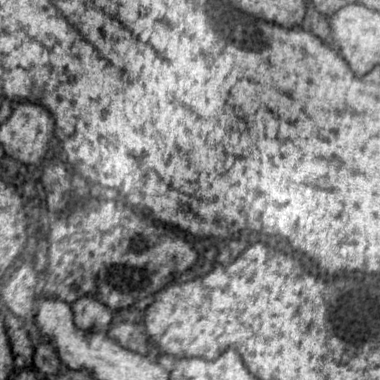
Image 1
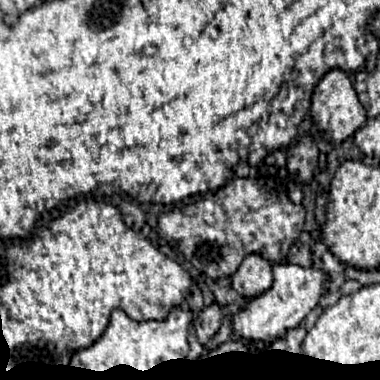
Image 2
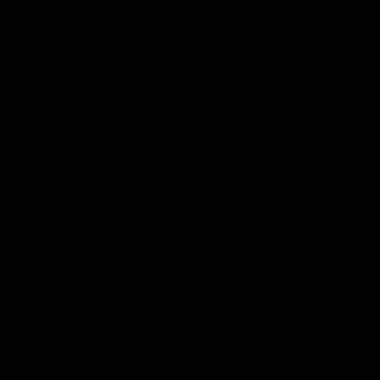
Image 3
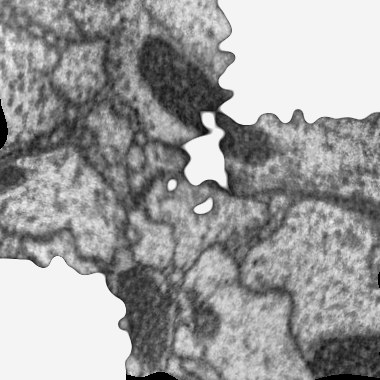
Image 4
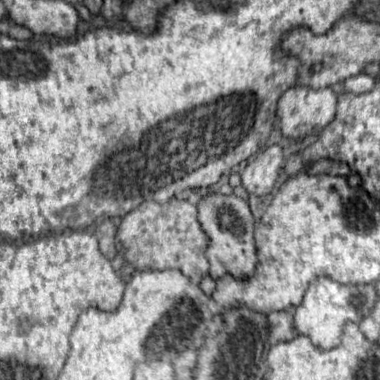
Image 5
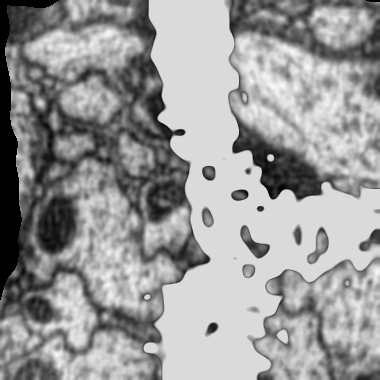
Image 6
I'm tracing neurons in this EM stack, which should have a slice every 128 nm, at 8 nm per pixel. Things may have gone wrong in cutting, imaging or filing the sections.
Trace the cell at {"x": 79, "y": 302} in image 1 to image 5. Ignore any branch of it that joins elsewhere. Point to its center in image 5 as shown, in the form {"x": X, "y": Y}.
{"x": 226, "y": 218}

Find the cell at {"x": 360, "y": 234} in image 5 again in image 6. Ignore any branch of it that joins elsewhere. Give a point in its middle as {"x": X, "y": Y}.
{"x": 86, "y": 218}

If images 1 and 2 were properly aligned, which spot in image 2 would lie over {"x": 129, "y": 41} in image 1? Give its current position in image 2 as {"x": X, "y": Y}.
{"x": 244, "y": 14}

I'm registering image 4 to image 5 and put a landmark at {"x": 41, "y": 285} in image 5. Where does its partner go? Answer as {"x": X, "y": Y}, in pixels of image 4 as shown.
{"x": 341, "y": 256}

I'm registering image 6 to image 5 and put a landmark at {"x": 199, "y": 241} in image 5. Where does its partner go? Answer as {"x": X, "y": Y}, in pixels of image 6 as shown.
{"x": 187, "y": 238}

